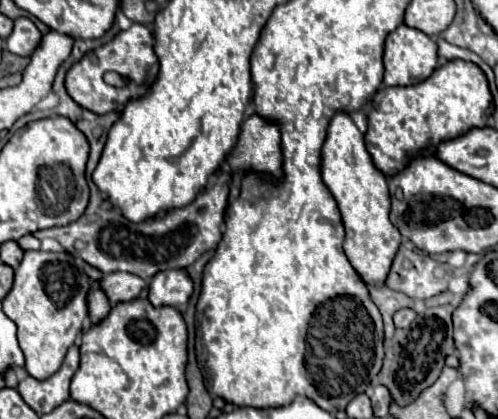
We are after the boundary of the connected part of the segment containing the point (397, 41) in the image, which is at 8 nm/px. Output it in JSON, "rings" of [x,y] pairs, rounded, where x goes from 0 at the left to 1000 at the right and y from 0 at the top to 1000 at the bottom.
{"rings":[[[805,57],[773,95],[769,148],[773,148],[773,191],[769,196],[777,205],[841,200],[841,196],[857,191],[869,177],[869,167],[878,162],[878,105],[845,72]]]}

